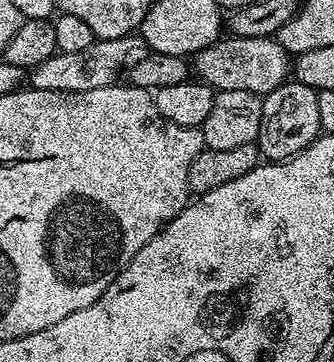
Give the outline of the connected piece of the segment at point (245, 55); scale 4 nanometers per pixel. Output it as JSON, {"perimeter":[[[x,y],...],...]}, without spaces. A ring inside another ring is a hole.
{"perimeter":[[[224,36],[197,52],[194,56],[194,74],[199,81],[205,82],[216,92],[233,90],[263,96],[274,92],[274,88],[278,88],[283,82],[289,81],[290,55],[281,48],[275,37]]]}

